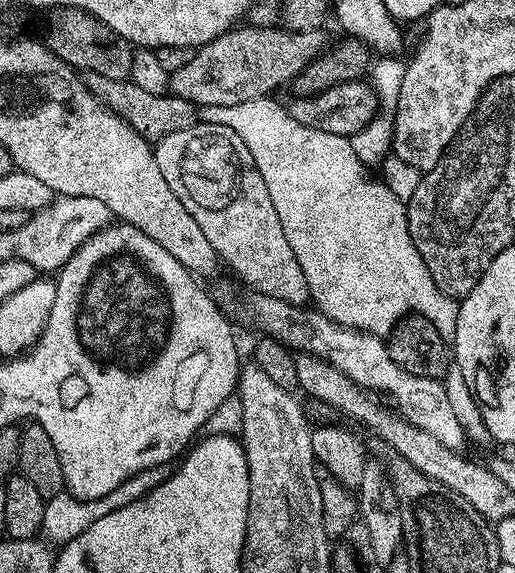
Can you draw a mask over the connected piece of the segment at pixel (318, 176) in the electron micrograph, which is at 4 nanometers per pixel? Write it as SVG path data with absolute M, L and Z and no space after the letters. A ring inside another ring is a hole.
M267 95L255 98L251 102L243 102L239 106L204 106L200 109L199 116L206 124L218 124L227 126L227 130L235 130L235 134L239 134L239 138L243 138L243 146L247 146L247 150L251 150L251 158L255 158L255 166L267 186L267 194L271 194L271 202L275 202L275 214L279 214L279 222L283 222L283 234L287 234L287 242L291 242L291 250L295 250L295 258L303 270L303 278L307 278L309 299L315 305L316 311L322 312L324 316L343 325L344 328L357 328L360 332L369 332L373 336L382 338L388 337L400 320L404 320L410 314L416 314L431 321L435 330L439 330L439 334L446 342L452 341L457 321L458 301L452 296L445 296L443 290L439 290L439 286L435 286L435 278L431 278L431 270L427 270L427 262L419 254L419 250L411 238L406 201L391 194L391 190L380 179L372 180L365 173L368 172L366 165L362 164L360 158L356 156L350 137L327 134L323 130L303 126L299 122L295 122L295 118L289 116L288 107L276 104L273 99L272 95Z

